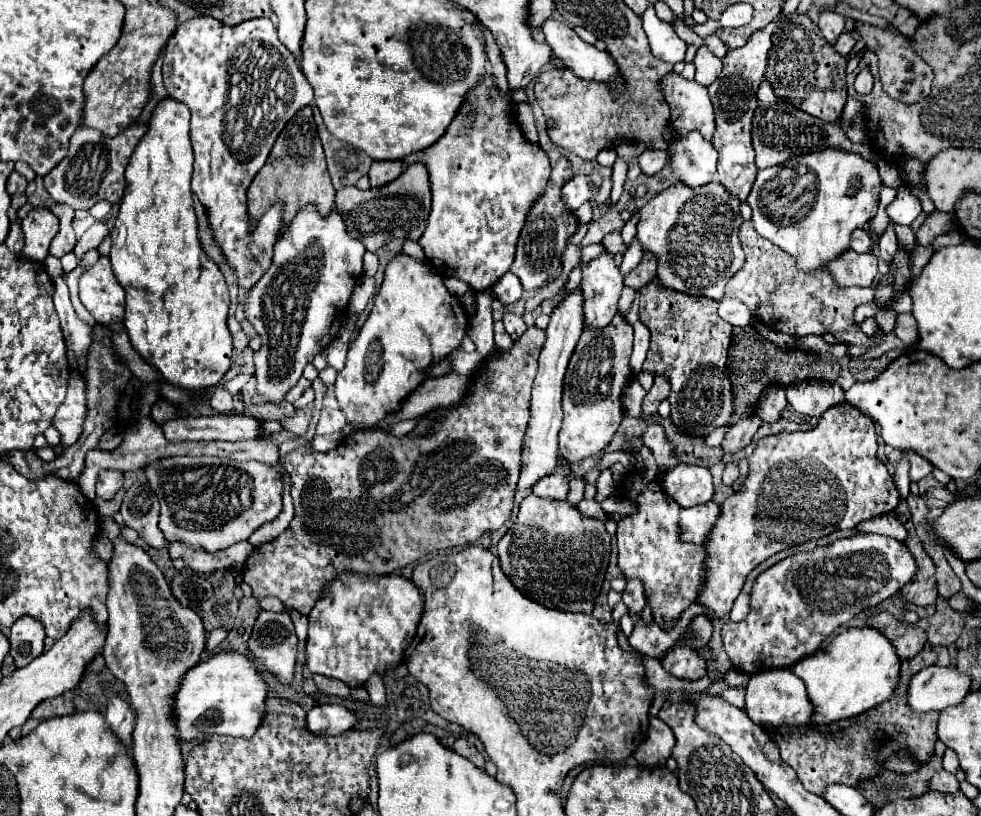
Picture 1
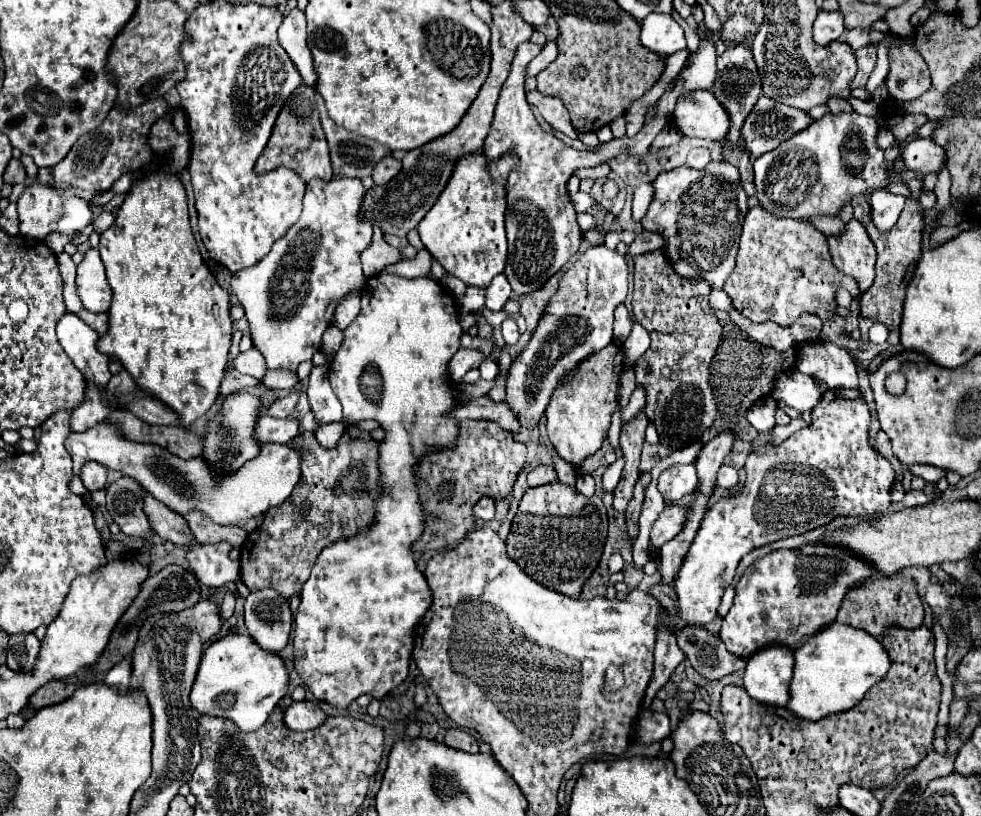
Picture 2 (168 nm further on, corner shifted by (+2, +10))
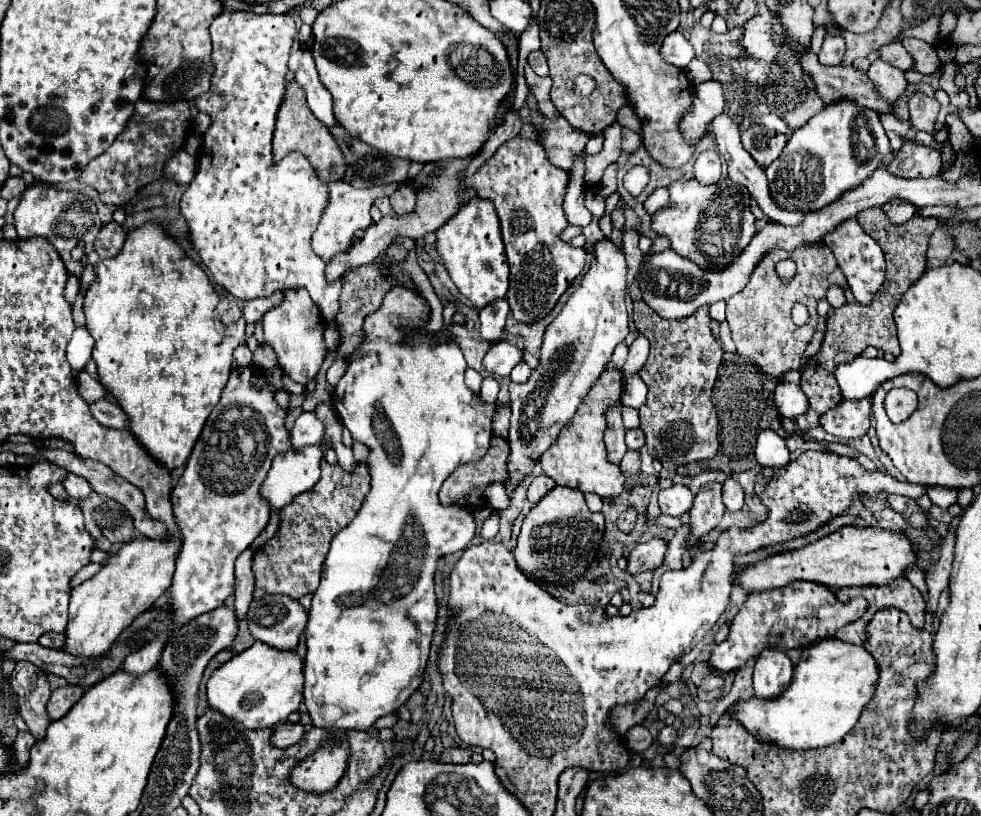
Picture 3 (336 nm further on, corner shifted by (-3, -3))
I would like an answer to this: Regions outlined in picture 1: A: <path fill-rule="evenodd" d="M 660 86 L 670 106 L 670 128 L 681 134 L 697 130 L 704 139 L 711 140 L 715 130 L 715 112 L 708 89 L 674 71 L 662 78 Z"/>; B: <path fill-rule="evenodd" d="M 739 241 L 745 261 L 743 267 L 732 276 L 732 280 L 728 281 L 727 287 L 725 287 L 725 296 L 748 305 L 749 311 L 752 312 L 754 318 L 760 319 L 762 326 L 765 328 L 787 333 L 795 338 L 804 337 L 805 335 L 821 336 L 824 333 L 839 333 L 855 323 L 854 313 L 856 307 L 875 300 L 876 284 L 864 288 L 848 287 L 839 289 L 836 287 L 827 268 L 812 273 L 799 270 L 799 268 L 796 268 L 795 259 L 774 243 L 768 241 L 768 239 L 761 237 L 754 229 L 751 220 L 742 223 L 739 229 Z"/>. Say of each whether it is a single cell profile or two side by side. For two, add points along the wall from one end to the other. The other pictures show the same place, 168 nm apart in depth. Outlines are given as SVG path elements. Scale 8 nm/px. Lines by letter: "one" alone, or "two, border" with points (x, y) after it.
A: one
B: one

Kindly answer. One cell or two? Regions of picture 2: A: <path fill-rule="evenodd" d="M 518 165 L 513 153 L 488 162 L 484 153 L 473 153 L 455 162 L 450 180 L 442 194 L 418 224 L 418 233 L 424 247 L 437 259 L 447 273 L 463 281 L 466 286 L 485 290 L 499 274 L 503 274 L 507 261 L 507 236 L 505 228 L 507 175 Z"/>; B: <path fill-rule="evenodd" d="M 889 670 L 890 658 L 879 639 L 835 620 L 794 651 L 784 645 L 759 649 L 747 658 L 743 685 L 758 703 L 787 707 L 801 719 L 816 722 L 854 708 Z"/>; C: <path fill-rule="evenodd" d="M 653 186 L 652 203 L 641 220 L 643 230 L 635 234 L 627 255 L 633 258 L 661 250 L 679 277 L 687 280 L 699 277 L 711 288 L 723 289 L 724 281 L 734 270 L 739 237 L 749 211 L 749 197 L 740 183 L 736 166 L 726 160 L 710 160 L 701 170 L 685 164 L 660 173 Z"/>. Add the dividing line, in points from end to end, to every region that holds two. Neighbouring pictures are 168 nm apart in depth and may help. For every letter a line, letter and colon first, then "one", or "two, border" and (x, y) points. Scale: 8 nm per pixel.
A: one
B: two, border (793, 651), (794, 664), (792, 676), (789, 680), (787, 706)
C: two, border (643, 230), (657, 232), (662, 237), (664, 241), (662, 250)

